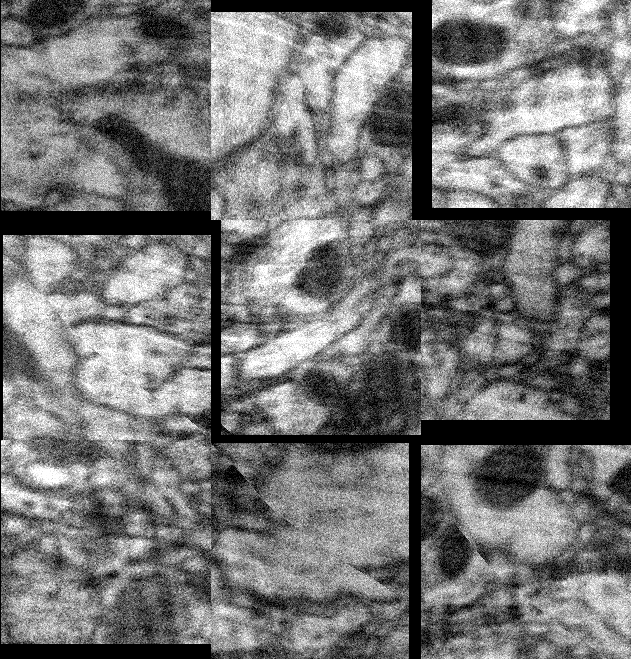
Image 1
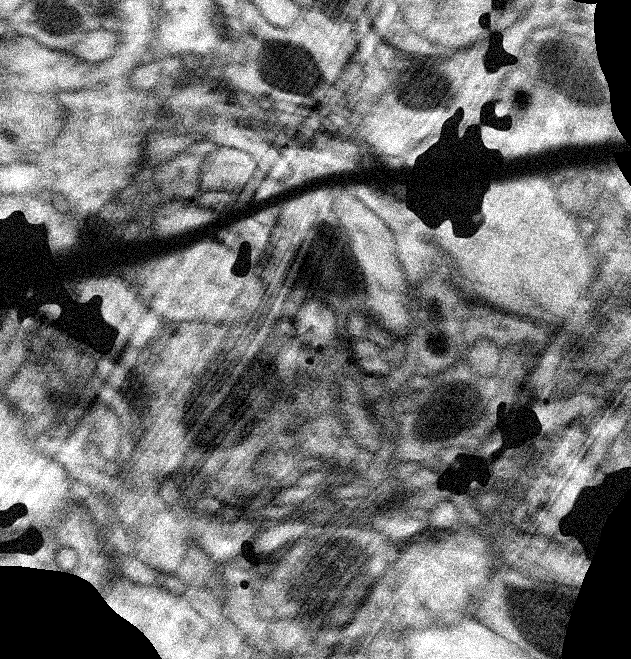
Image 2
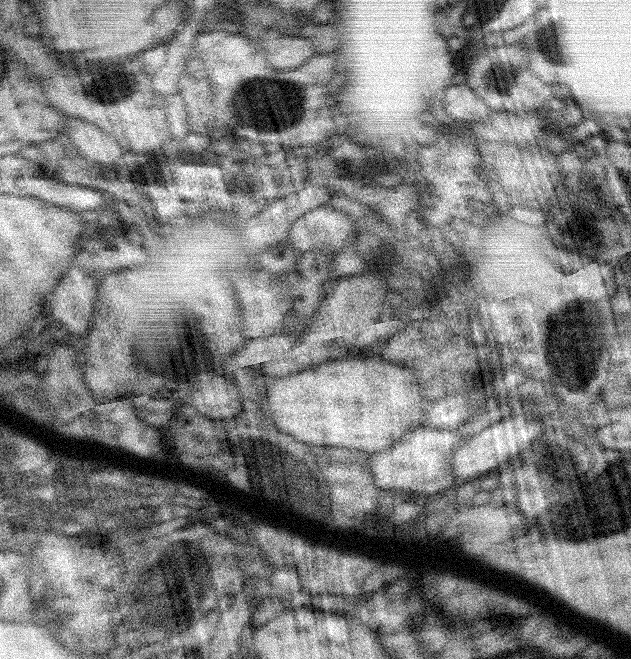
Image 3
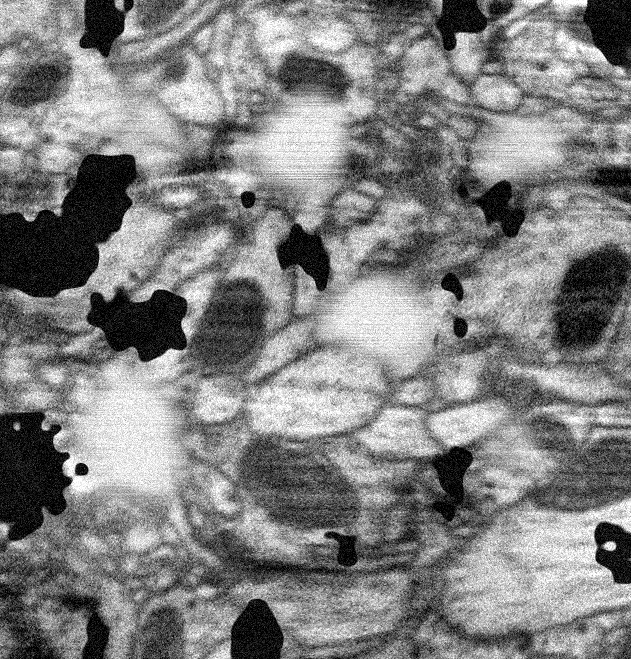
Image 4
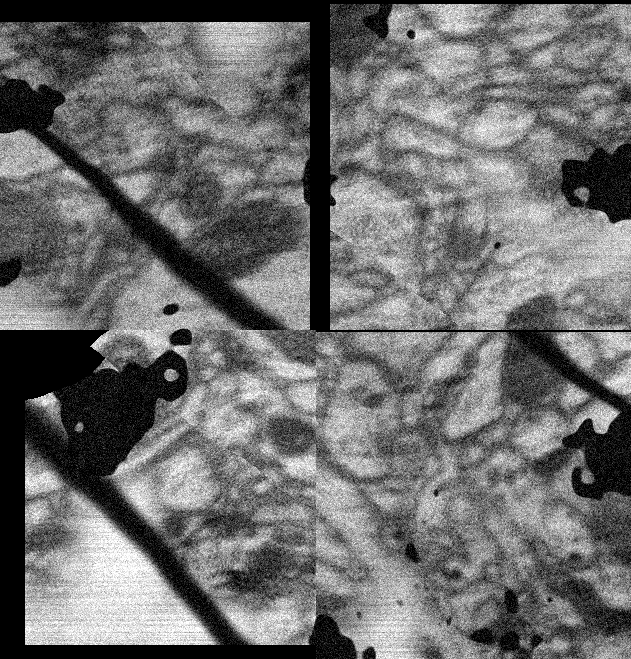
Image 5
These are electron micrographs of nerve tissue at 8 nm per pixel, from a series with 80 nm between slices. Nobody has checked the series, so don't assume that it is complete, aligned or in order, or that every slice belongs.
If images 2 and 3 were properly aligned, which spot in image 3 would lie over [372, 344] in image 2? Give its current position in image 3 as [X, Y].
[165, 399]

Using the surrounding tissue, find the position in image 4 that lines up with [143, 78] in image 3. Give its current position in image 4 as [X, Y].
[199, 57]

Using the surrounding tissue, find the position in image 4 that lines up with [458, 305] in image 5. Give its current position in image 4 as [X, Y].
[488, 247]

